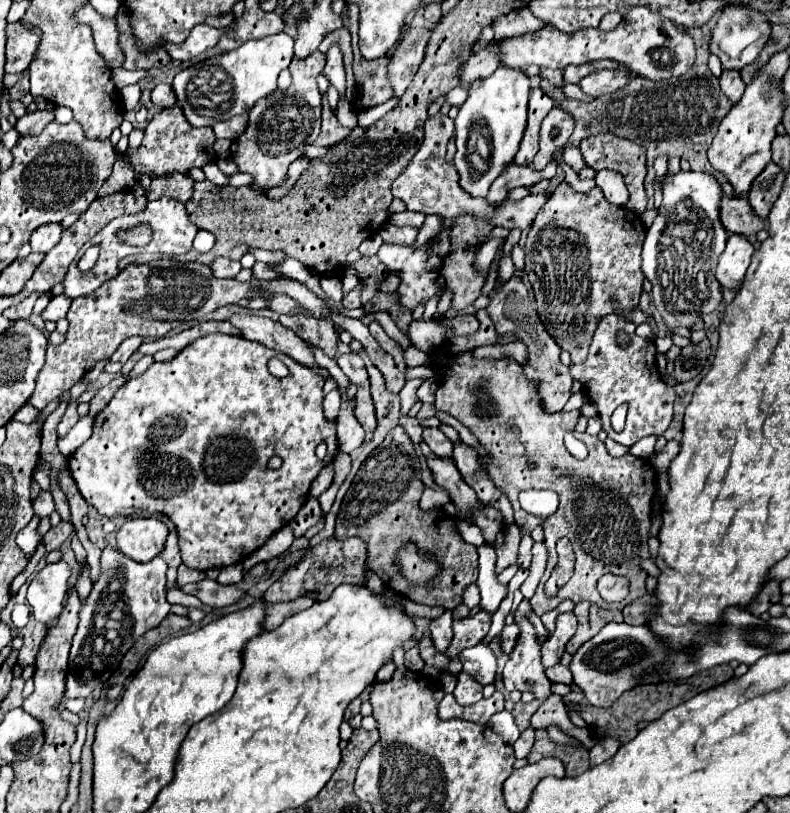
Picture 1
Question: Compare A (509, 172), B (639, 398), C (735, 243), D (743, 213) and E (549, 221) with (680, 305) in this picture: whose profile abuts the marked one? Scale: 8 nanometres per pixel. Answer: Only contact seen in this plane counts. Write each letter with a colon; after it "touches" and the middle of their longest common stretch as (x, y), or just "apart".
A: apart
B: touches (655, 346)
C: touches (717, 263)
D: touches (720, 216)
E: touches (641, 255)

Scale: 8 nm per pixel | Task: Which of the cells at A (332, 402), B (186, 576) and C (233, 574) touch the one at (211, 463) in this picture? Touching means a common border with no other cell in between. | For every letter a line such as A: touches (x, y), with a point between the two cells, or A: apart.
A: touches (323, 410)
B: touches (192, 567)
C: touches (230, 564)

